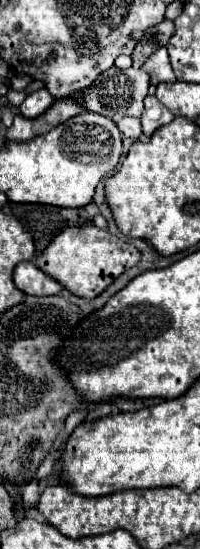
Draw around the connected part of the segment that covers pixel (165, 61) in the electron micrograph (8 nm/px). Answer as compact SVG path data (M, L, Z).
M161 47L157 49L145 63L143 63L143 71L147 71L151 75L151 85L159 85L161 81L175 81L175 73L171 69L169 63L169 55L167 49Z

